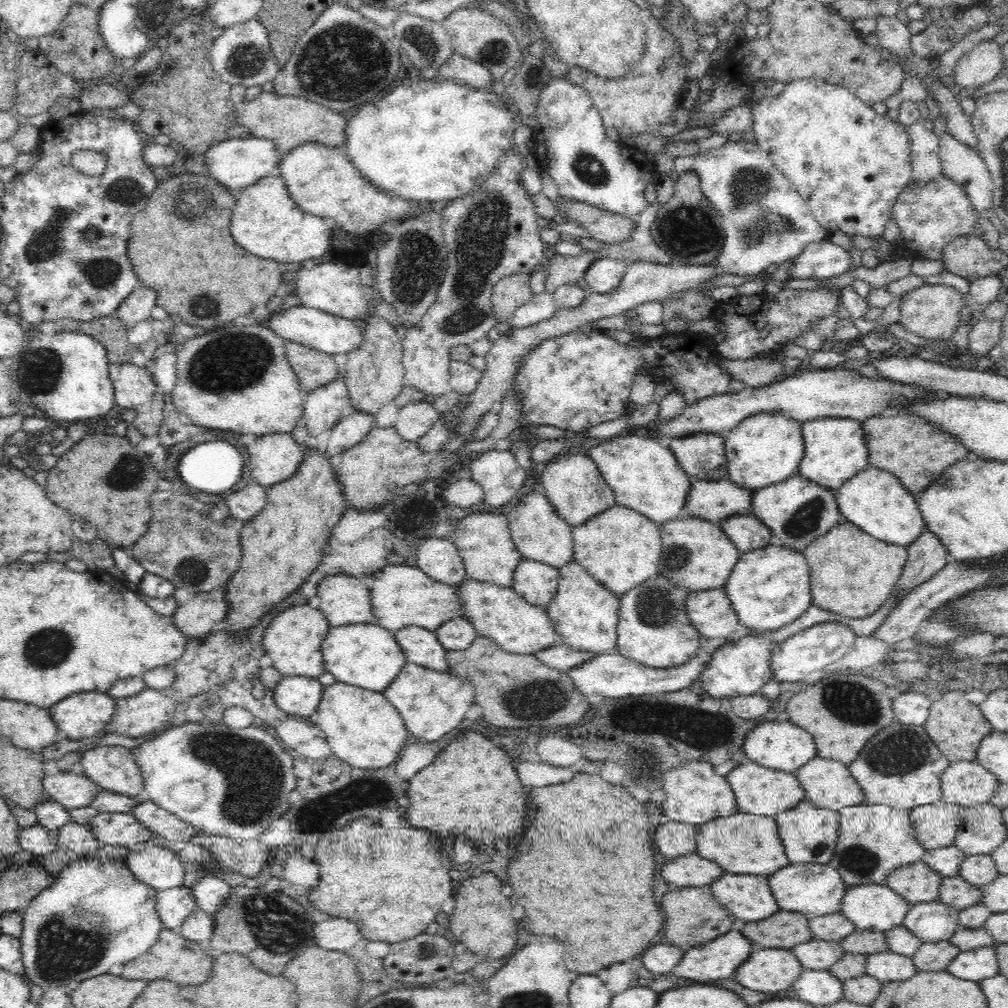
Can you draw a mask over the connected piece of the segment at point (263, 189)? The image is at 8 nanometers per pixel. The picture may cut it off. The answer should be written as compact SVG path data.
M271 175L240 191L230 222L230 232L236 244L246 248L250 254L272 258L282 262L282 268L286 268L292 262L310 264L312 259L322 256L330 246L332 229L326 226L320 216L302 211L292 201L286 182L280 176Z

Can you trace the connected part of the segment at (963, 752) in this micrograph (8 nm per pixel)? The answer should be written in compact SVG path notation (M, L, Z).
M958 690L948 692L940 700L934 701L927 719L924 728L939 751L944 753L944 756L947 756L950 761L976 760L979 742L993 732L992 724L984 718L979 705L966 699L965 690L964 692L958 692Z

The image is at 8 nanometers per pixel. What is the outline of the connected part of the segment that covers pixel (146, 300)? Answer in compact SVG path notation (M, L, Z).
M137 286L119 304L112 316L120 319L126 328L132 328L138 322L151 320L154 306L156 306L156 292Z

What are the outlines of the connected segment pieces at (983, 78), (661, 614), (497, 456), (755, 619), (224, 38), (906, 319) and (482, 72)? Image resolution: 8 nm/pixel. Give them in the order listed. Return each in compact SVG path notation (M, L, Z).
M982 41L956 62L949 81L957 89L981 87L1000 76L1004 64L1000 44Z
M657 574L656 578L652 576L650 580L646 580L640 586L628 590L621 596L615 651L621 656L649 668L675 668L690 661L696 656L696 652L699 652L701 638L701 634L693 627L685 611L685 600L691 593L687 588L678 588L661 574Z
M492 449L478 455L470 464L471 478L478 482L484 489L485 504L489 504L495 511L506 510L523 492L522 487L526 480L526 469L516 460L516 456L510 451Z
M775 542L764 548L741 552L738 562L732 569L732 574L722 587L726 591L740 622L755 634L767 634L768 631L790 624L812 605L811 572L805 555Z
M258 17L224 28L223 34L213 41L208 59L214 72L231 86L260 86L273 81L280 70L270 46L268 31Z
M944 284L922 286L904 295L900 304L900 325L922 338L950 340L960 324L960 313L965 306L972 306L970 296L963 296L956 288Z
M458 52L452 54L450 60L446 60L437 72L438 80L453 80L456 84L463 84L479 90L492 90L494 80L492 73L483 64L462 56Z

